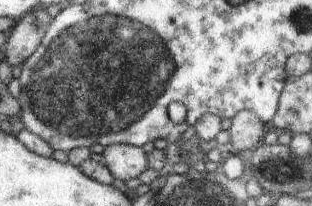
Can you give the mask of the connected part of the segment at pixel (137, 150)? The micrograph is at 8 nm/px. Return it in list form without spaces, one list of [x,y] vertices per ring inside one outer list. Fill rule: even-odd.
[[[114,144],[104,148],[102,159],[115,179],[125,182],[147,171],[147,155],[141,147]]]

